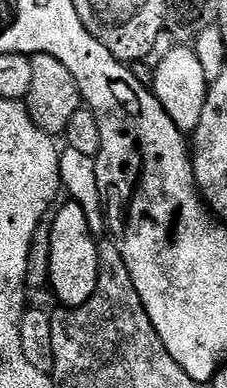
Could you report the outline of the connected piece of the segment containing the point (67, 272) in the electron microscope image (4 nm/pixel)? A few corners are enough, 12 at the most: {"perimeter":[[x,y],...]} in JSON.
{"perimeter":[[79,203],[49,221],[48,288],[74,309],[95,291],[99,241]]}

